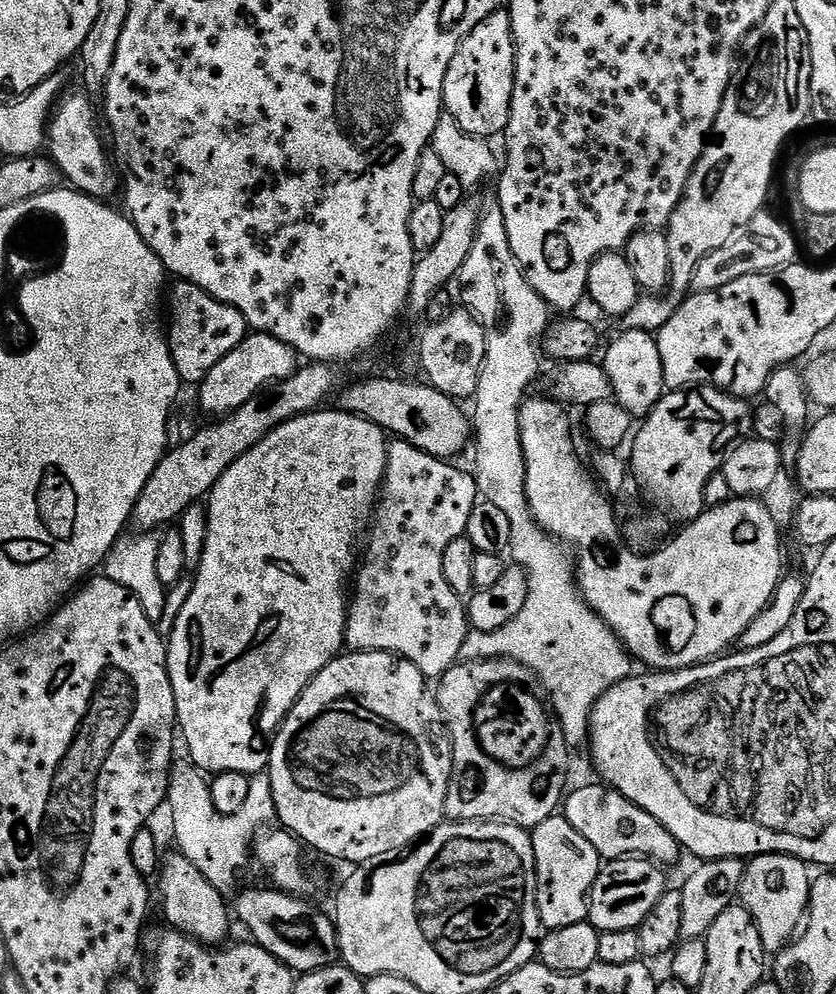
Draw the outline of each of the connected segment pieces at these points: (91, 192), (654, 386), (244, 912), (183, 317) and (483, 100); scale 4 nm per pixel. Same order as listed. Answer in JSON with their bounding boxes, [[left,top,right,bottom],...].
[[46,90,118,198],[602,330,664,418],[234,890,340,974],[166,282,250,386],[444,11,516,137]]

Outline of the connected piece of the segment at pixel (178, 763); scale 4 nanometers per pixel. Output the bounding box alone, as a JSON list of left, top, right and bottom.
[166,759,276,893]

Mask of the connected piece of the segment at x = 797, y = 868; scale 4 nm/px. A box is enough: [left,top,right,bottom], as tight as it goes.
[738,852,814,953]

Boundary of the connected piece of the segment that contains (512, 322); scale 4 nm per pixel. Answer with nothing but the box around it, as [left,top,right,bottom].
[455,202,634,746]

